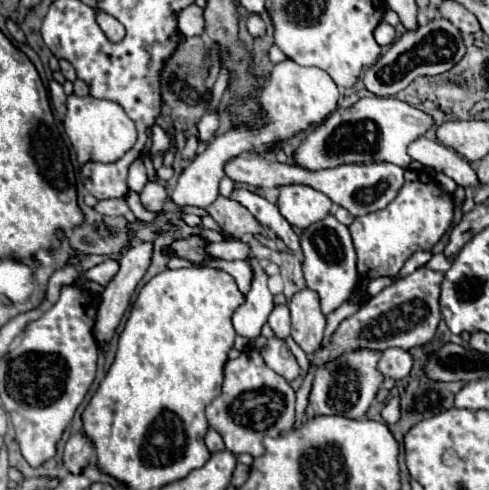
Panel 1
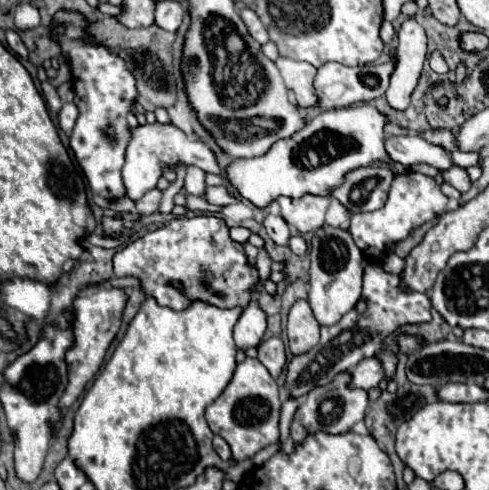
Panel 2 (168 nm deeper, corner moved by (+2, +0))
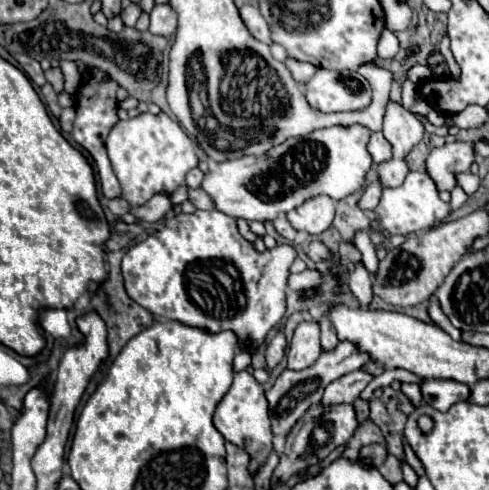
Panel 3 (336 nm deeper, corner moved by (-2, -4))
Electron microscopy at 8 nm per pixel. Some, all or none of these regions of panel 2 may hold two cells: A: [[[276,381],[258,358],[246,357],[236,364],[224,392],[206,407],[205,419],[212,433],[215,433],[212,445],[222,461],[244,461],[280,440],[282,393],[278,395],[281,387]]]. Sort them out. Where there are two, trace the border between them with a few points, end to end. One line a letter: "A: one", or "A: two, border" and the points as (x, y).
A: two, border (215, 434), (227, 444), (232, 459)

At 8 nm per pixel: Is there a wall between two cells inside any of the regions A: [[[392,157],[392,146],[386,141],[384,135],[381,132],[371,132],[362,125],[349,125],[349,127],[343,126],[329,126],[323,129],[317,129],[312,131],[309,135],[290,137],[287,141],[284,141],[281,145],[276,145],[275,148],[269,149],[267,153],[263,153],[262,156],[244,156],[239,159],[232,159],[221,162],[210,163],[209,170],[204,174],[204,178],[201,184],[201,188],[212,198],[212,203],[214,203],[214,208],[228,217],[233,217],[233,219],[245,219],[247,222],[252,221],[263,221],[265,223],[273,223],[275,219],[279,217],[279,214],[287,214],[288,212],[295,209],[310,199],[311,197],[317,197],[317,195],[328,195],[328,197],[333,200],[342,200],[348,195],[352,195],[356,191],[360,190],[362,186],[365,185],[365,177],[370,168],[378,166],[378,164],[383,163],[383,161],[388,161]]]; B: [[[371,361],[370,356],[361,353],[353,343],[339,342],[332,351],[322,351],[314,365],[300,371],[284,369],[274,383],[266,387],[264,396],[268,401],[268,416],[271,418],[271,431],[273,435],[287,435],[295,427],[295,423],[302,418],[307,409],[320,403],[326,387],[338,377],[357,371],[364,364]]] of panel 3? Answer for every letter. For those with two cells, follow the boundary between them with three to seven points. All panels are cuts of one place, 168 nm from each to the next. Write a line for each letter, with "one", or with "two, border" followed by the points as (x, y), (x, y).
A: two, border (371, 132), (366, 149), (374, 165)
B: one

